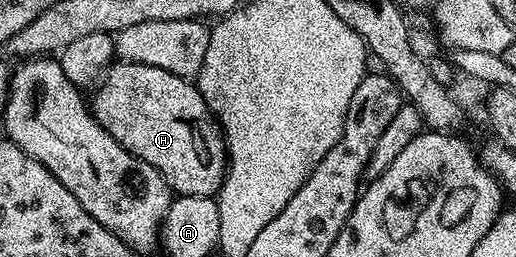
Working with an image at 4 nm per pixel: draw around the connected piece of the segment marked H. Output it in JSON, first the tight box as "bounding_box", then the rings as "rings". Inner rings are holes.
{"bounding_box":[92,61,228,196],"rings":[[[114,61],[106,68],[93,91],[92,114],[94,120],[118,144],[124,149],[128,149],[128,153],[132,153],[140,161],[152,165],[152,169],[156,169],[160,173],[160,177],[164,177],[164,181],[175,196],[217,196],[218,191],[222,188],[222,183],[226,180],[228,166],[226,141],[222,137],[222,128],[218,126],[218,120],[210,112],[204,97],[191,80],[176,77],[176,73],[168,73],[168,69],[156,69],[156,65]]]}

